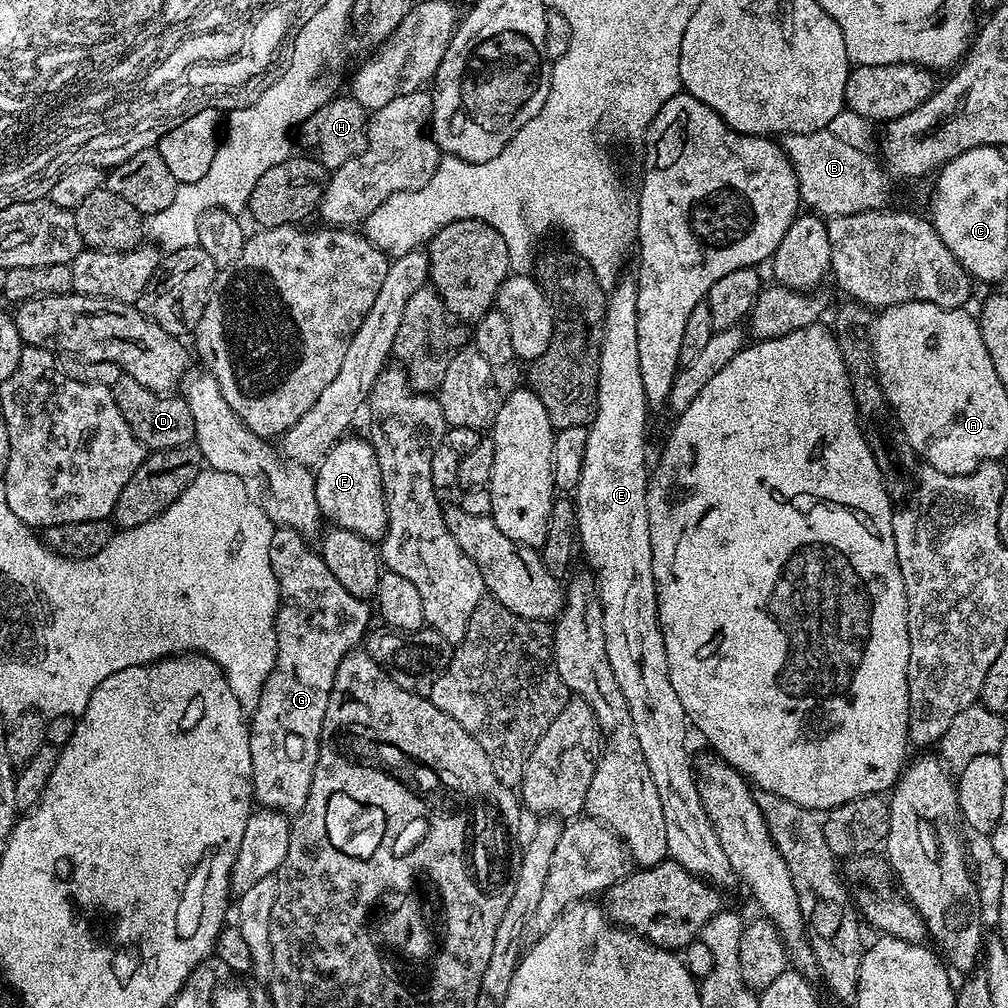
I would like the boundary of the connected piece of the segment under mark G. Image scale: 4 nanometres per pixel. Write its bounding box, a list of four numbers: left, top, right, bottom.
[248,527,374,814]

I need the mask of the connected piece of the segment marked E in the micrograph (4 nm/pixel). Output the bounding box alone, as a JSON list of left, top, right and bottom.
[574,280,734,885]

